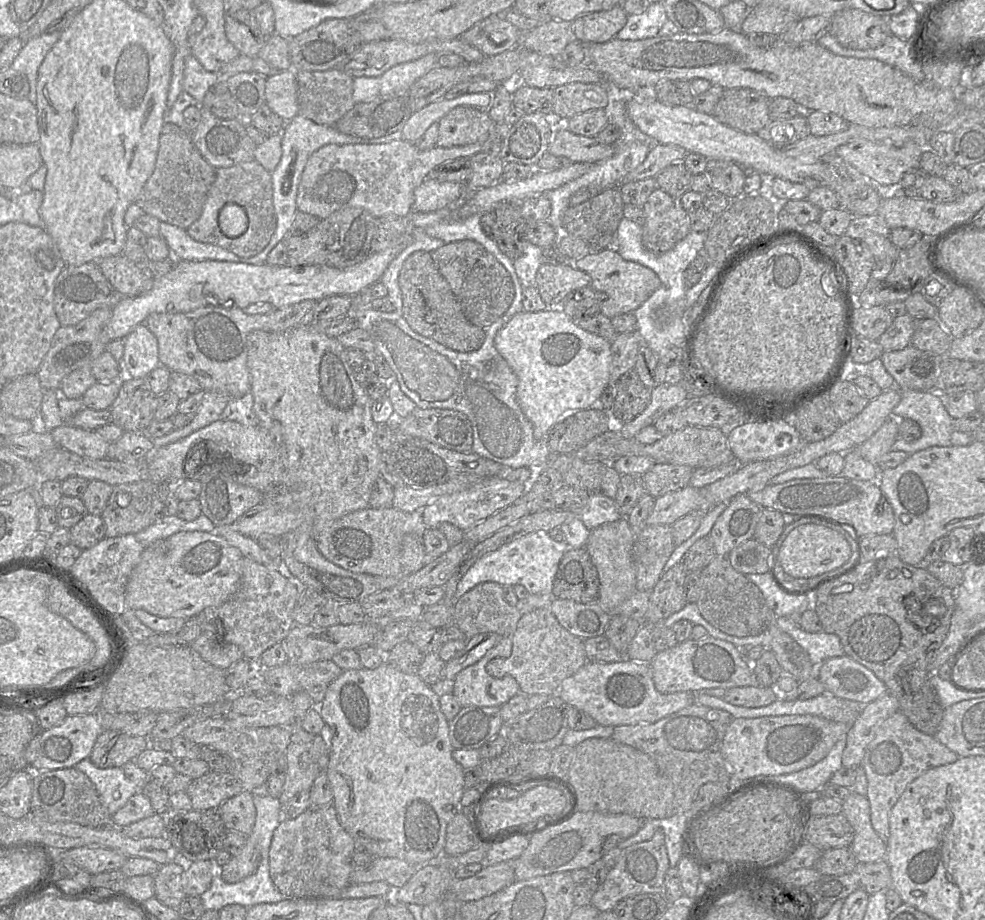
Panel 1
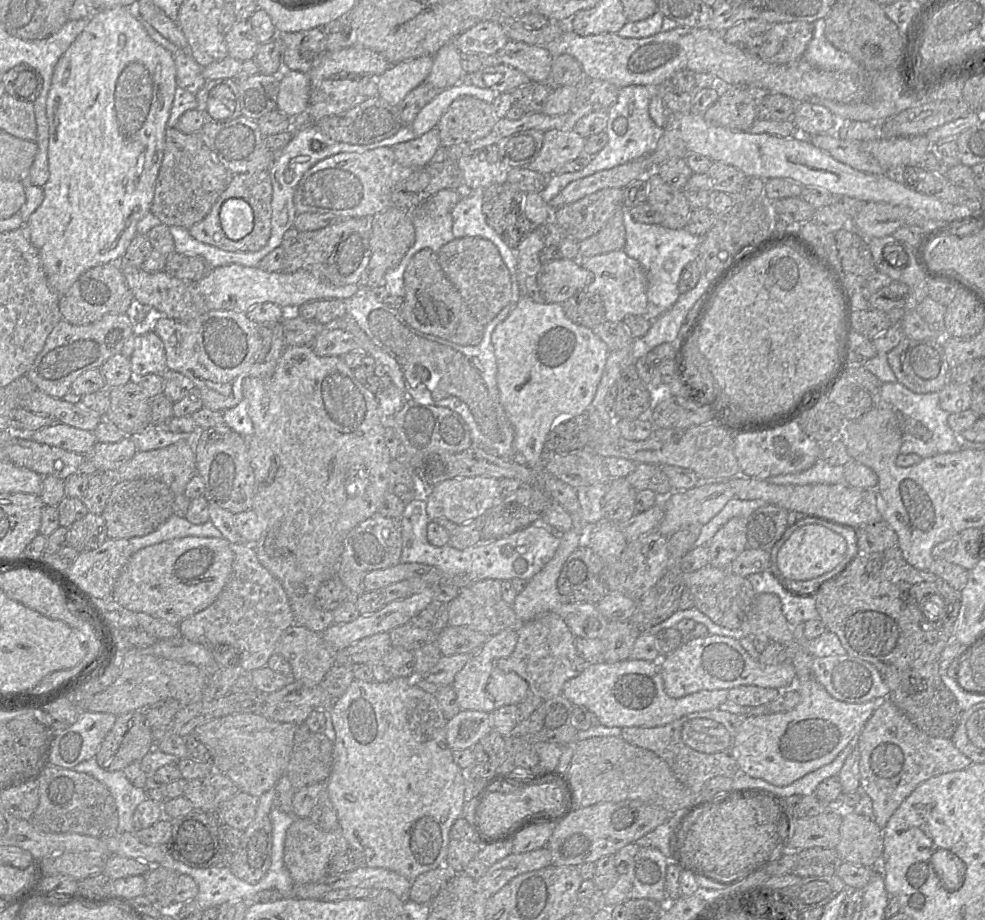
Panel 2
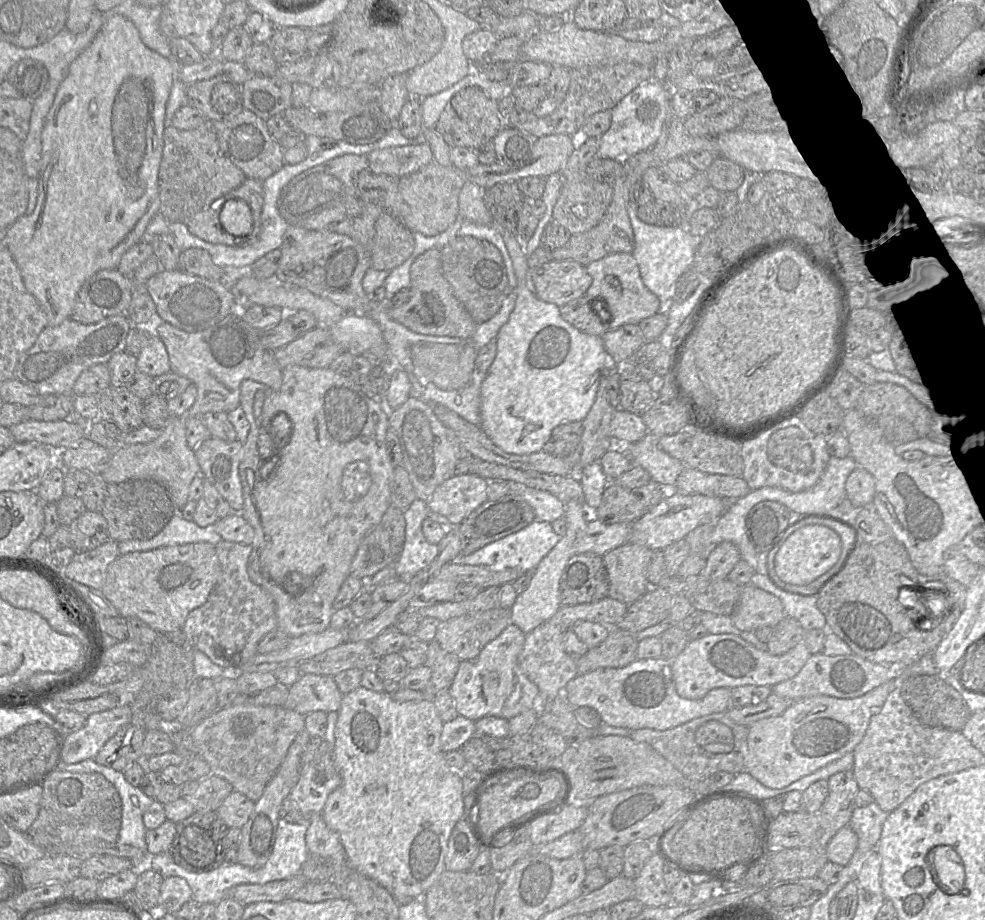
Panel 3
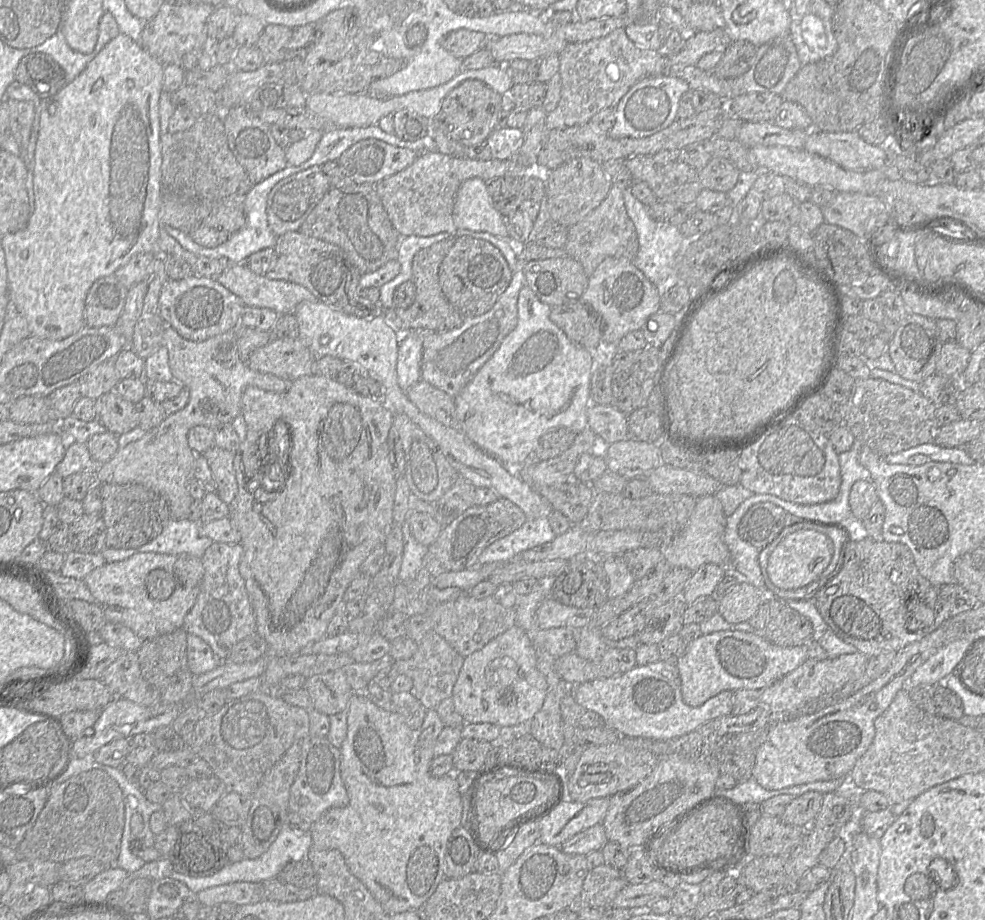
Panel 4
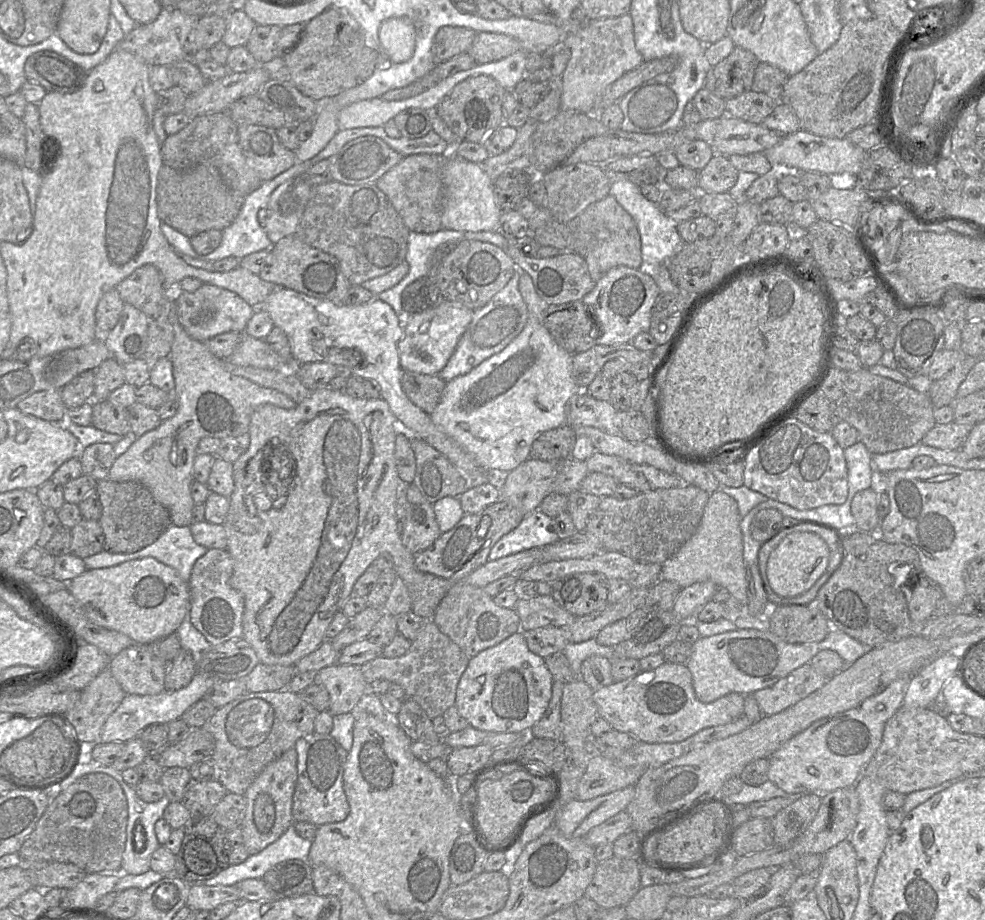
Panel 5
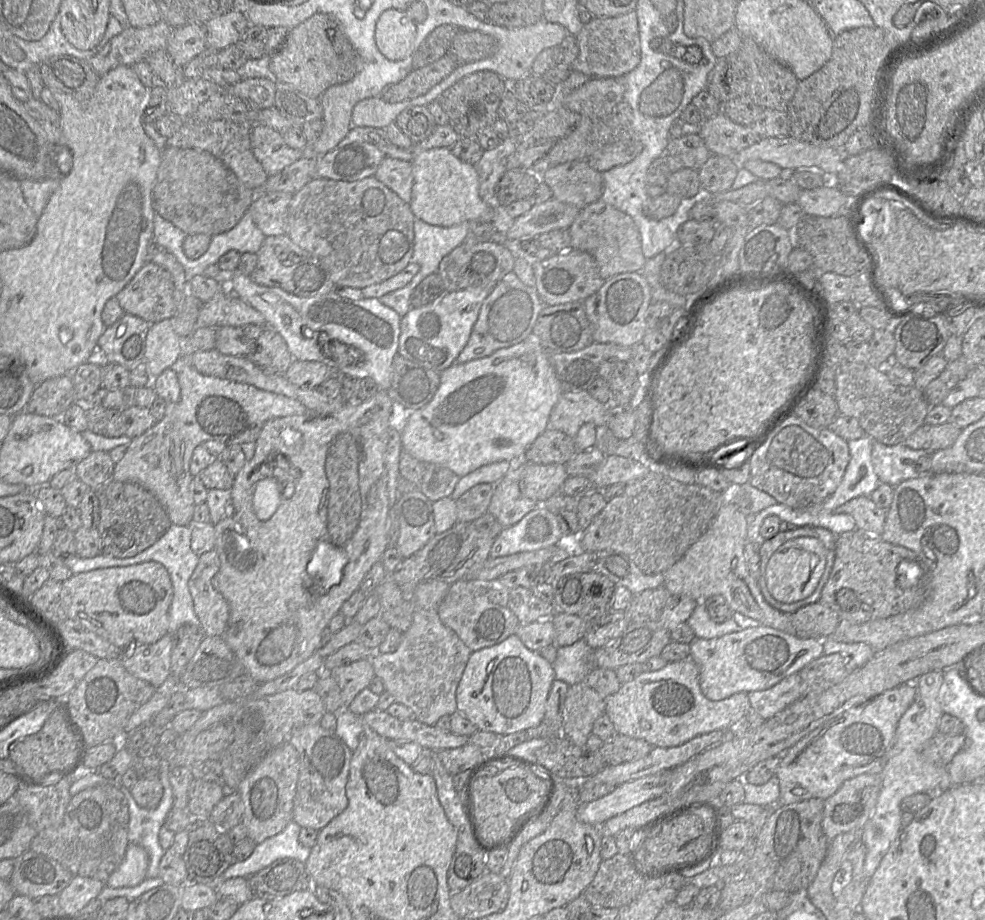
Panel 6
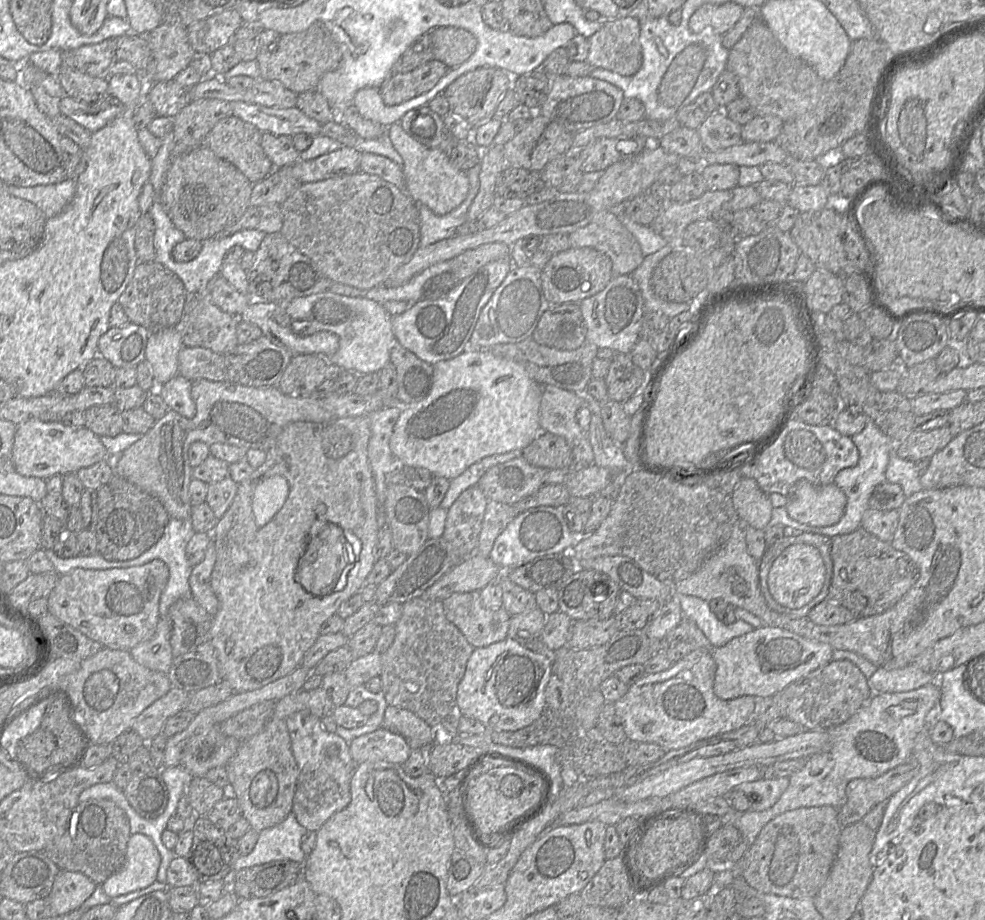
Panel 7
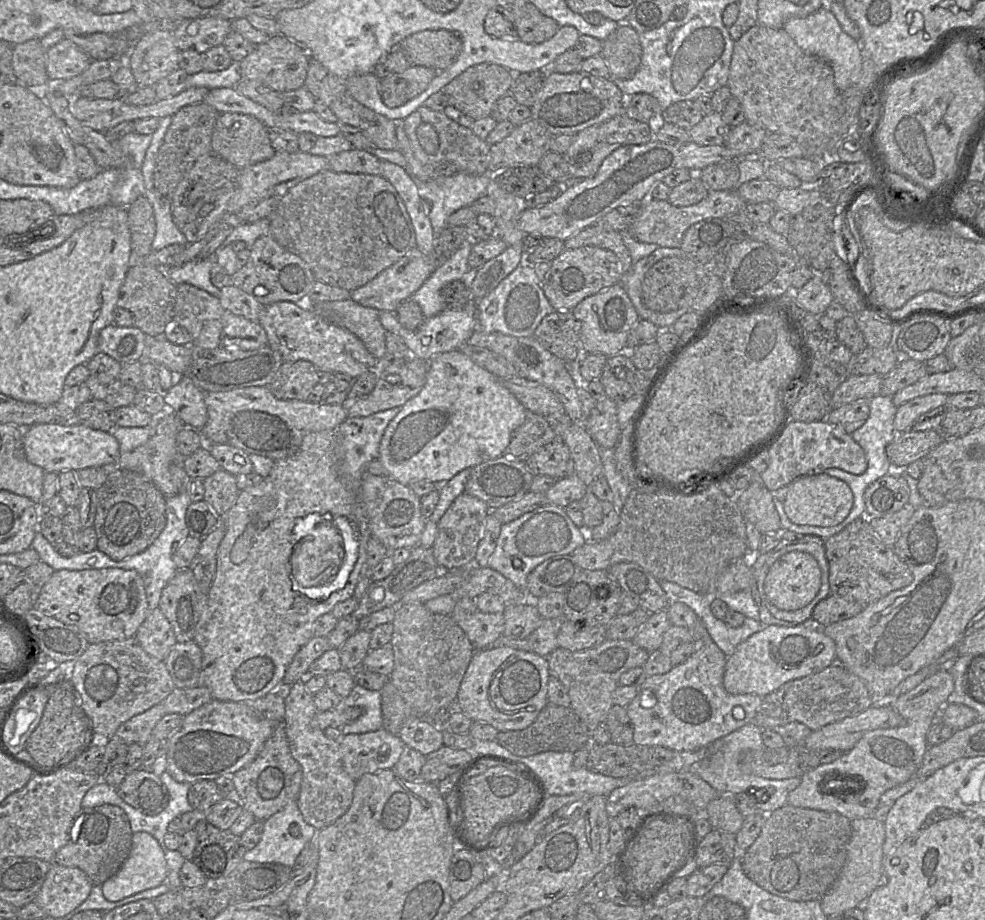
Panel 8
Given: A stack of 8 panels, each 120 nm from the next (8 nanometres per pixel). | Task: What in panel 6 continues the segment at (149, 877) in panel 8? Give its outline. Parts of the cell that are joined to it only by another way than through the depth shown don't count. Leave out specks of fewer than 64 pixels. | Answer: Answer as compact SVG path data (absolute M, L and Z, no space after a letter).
M129 843L121 864L109 876L106 885L120 888L136 886L146 879L149 855L144 847Z

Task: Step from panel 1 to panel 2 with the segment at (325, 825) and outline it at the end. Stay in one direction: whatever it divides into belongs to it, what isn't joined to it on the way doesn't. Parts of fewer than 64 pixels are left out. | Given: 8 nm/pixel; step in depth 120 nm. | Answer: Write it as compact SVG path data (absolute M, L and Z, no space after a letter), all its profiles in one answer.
M296 818L286 831L284 862L295 885L319 881L328 875L328 864L337 854L349 849L340 829L323 831L308 818Z

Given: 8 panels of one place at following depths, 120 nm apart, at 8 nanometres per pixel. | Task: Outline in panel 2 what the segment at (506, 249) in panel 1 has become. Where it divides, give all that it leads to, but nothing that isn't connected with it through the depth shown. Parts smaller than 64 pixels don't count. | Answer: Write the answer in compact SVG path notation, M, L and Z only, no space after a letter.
M503 179L482 190L482 212L487 224L514 251L533 231L524 212L524 197L525 193Z

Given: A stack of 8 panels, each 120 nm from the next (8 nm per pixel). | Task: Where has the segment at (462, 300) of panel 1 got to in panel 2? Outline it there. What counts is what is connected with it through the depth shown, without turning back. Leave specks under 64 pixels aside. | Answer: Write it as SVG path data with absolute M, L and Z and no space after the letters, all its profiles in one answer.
M481 237L453 239L437 252L438 263L449 281L458 290L471 314L486 326L511 301L510 273L499 250Z

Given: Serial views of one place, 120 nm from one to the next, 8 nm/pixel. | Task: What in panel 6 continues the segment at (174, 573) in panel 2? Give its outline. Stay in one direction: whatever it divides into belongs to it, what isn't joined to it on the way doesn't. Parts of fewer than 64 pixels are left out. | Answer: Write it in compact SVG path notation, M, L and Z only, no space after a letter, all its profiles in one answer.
M154 561L72 574L62 582L61 604L67 619L125 649L152 644L168 633L173 587L166 568Z

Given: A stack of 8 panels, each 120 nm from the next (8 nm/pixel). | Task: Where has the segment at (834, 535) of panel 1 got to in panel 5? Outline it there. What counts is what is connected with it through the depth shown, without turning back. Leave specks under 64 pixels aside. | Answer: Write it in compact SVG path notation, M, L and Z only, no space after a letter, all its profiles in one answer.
M797 532L787 535L770 553L766 575L771 589L784 598L796 597L809 590L826 572L829 563L828 546L814 533Z

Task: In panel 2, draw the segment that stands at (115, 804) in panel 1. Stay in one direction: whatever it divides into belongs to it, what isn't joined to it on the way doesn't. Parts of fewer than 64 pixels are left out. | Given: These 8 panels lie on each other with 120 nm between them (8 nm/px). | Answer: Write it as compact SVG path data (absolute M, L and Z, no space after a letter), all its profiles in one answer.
M95 758L82 761L72 769L91 775L108 788L118 811L117 834L135 833L132 818L137 806L147 799L144 790L132 785L123 770L104 770L97 764Z

